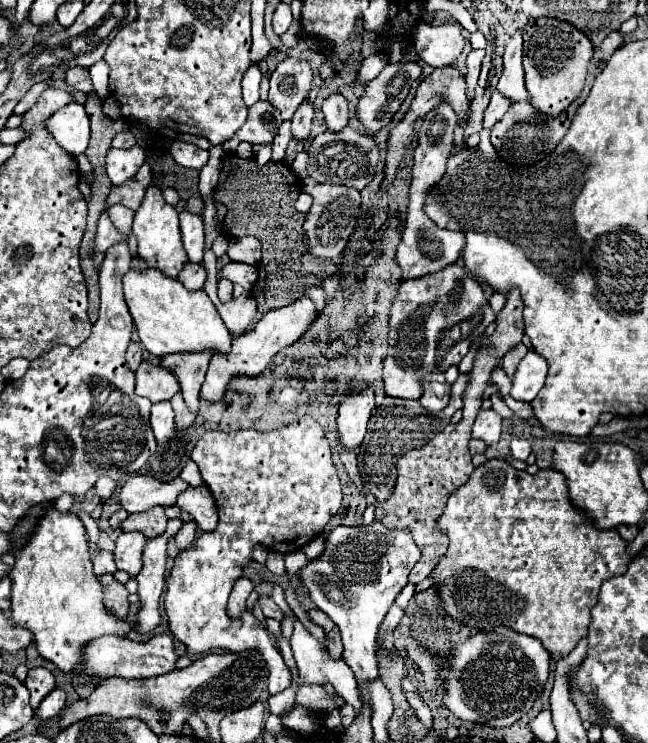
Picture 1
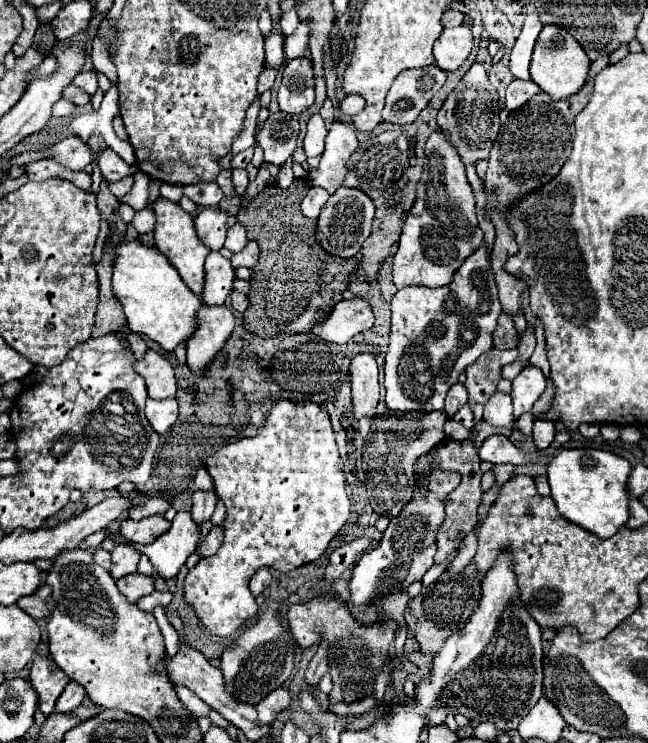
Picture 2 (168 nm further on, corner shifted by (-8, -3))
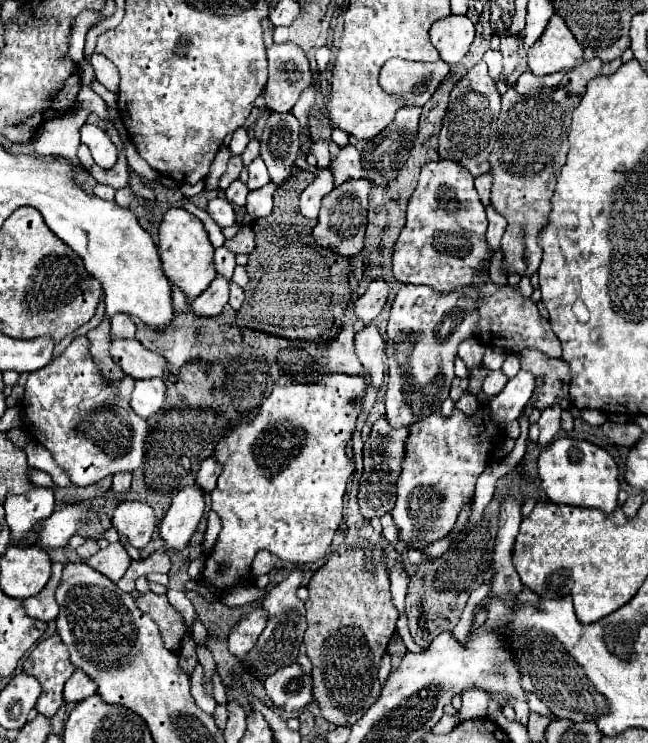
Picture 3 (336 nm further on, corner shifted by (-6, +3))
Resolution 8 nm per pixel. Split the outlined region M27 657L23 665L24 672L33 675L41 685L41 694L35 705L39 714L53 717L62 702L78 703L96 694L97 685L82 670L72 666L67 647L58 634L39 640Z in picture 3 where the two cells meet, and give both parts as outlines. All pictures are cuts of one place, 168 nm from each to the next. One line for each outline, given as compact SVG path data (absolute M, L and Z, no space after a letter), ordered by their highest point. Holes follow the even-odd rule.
M53 634L39 640L24 661L24 672L33 675L41 685L41 694L35 705L39 714L53 717L65 702L63 688L74 673L70 654L62 638Z
M75 669L70 679L66 681L63 688L63 698L65 702L78 703L96 694L97 685L83 673L82 670Z

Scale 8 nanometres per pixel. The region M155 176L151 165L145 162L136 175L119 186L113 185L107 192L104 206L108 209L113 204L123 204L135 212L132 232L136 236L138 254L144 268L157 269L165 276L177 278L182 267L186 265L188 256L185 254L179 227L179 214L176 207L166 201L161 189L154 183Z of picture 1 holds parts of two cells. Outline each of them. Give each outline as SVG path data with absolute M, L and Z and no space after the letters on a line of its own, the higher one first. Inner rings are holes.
M145 162L133 178L119 186L113 185L109 189L104 201L105 209L113 204L123 204L133 212L137 212L142 205L144 195L147 194L148 188L154 183L154 180L151 165Z
M153 183L144 195L142 205L135 212L133 227L131 230L136 236L138 254L144 268L157 269L165 276L177 278L182 267L186 265L188 256L185 254L179 227L179 214L176 207L166 201L161 189Z

